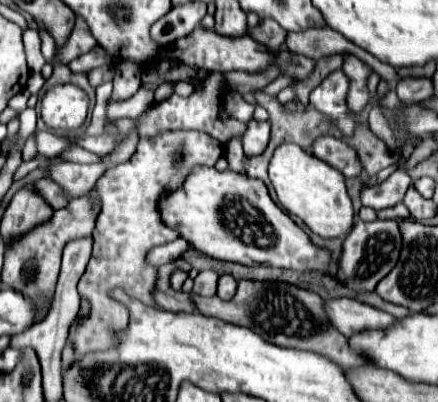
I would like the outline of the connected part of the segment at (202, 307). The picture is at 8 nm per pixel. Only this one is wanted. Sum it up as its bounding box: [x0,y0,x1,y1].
[191,279,367,369]

